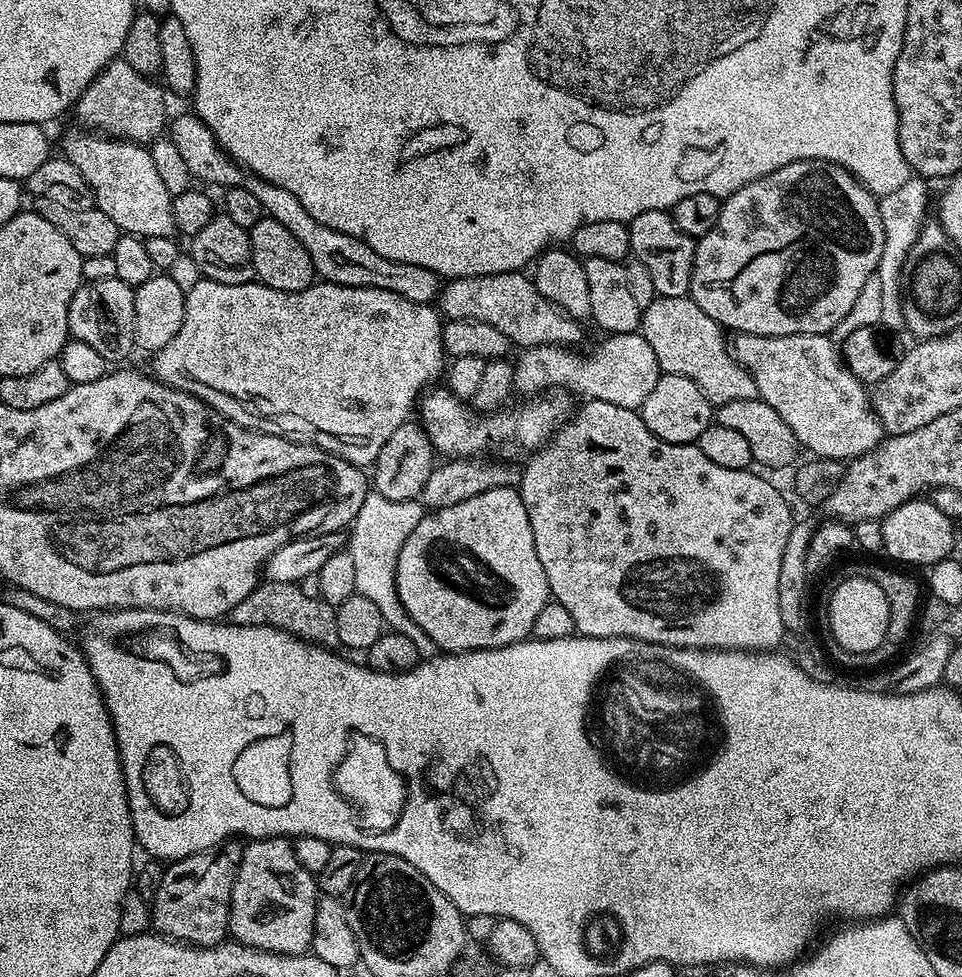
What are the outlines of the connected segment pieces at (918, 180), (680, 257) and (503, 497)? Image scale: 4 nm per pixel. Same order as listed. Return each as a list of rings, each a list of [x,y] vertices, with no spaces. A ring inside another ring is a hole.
[[[910,176],[902,186],[891,194],[879,197],[879,213],[882,219],[883,246],[882,256],[877,268],[876,283],[880,288],[880,320],[892,330],[900,330],[904,325],[901,308],[900,272],[909,251],[917,241],[918,234],[926,223],[928,210],[927,181],[923,177]]]
[[[646,210],[646,214],[638,214],[627,221],[627,226],[631,255],[637,256],[641,266],[648,271],[648,276],[652,279],[653,293],[656,296],[688,295],[697,241],[678,230],[671,215],[665,210]]]
[[[507,486],[486,490],[469,498],[464,502],[447,506],[446,509],[429,511],[414,527],[410,536],[406,538],[405,544],[398,554],[397,572],[397,594],[401,599],[405,612],[410,616],[434,640],[441,653],[445,652],[469,652],[470,650],[490,650],[510,646],[519,640],[526,640],[532,636],[532,627],[538,618],[542,606],[550,603],[550,593],[546,582],[546,570],[542,570],[542,561],[538,558],[538,550],[534,550],[534,530],[530,530],[530,514],[526,514],[526,506],[522,506],[519,487]]]

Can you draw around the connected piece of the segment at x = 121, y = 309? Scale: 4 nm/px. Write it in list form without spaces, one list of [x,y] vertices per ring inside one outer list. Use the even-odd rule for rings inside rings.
[[[117,278],[81,283],[68,307],[69,335],[75,340],[89,343],[109,362],[124,359],[135,349],[134,292],[135,289]]]

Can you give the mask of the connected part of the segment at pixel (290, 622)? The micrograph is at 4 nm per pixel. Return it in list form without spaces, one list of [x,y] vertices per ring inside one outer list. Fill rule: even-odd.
[[[265,581],[256,585],[256,589],[230,614],[233,624],[253,624],[254,626],[271,626],[282,629],[309,643],[321,647],[339,647],[337,616],[335,605],[328,604],[325,600],[306,597],[299,585],[288,582]]]

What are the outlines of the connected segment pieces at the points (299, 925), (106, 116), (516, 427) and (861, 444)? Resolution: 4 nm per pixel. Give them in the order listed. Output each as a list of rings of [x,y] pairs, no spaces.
[[[271,836],[245,843],[243,849],[242,862],[232,887],[232,909],[228,919],[231,939],[283,956],[307,953],[314,934],[317,877],[308,872],[302,862],[298,862],[291,839]]]
[[[117,58],[96,75],[90,86],[86,86],[84,93],[75,102],[74,113],[81,120],[79,123],[93,133],[151,146],[155,140],[161,139],[163,132],[160,131],[166,128],[164,96],[165,89],[155,79],[138,74],[134,66]]]
[[[447,387],[435,388],[421,395],[418,401],[418,420],[423,424],[432,447],[444,458],[476,458],[481,455],[479,452],[486,451],[491,444],[496,448],[517,448],[523,454],[531,454],[537,448],[544,447],[574,408],[573,397],[567,391],[556,390],[551,394],[521,399],[517,408],[504,406],[491,414],[479,416],[474,414],[465,401],[449,392]]]
[[[742,332],[735,339],[730,344],[732,354],[754,378],[757,397],[778,410],[782,422],[794,430],[801,449],[809,448],[816,458],[851,462],[885,439],[869,389],[850,371],[841,349],[835,348],[828,336],[755,336]]]

